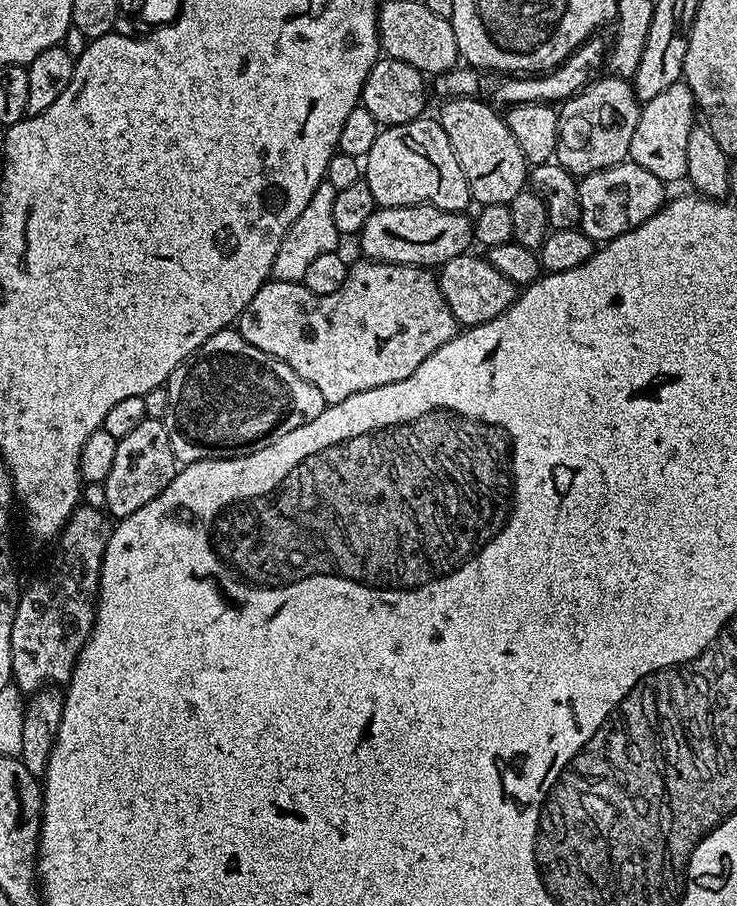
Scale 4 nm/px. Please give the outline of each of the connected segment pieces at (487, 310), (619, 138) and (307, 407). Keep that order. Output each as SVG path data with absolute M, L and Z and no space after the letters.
M472 255L450 258L450 262L440 265L438 269L442 298L460 326L485 324L498 318L515 302L518 295L517 285L512 284L510 278L502 278L502 274L498 274L498 270L494 270L486 258L480 257L479 260Z
M604 74L593 80L587 88L580 89L575 96L559 105L555 163L576 178L625 163L641 107L641 101L636 98L636 89L627 79Z
M232 326L187 356L172 371L166 387L170 406L163 421L180 466L262 450L268 441L314 422L326 407L318 386L294 374L286 362L250 346Z

